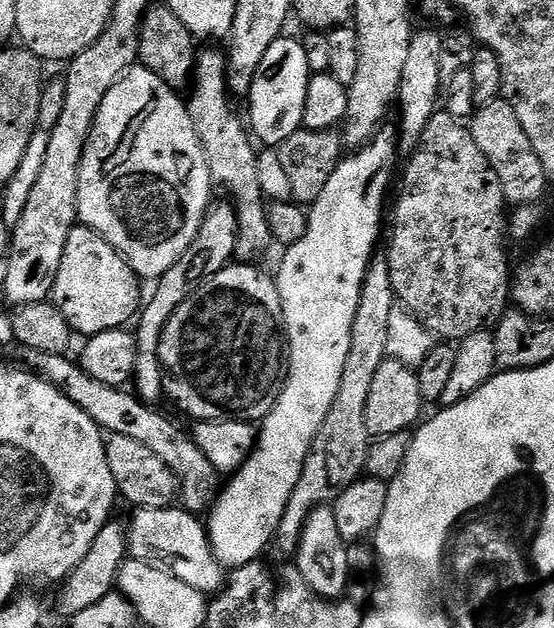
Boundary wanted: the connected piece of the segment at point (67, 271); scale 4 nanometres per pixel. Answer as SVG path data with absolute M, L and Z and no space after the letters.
M77 225L73 227L70 237L66 237L66 250L62 253L62 265L58 265L58 277L54 281L50 299L62 313L62 317L66 317L77 336L91 337L98 333L106 333L115 327L124 327L137 318L142 306L140 286L142 283L136 271L97 231Z

